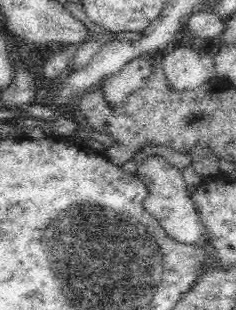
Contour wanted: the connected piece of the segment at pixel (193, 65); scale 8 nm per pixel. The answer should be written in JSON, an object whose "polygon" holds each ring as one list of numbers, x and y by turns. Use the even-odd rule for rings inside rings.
{"polygon":[[169,47,160,54,159,61,168,84,175,91,191,91,206,81,217,79,211,53,193,47]]}

